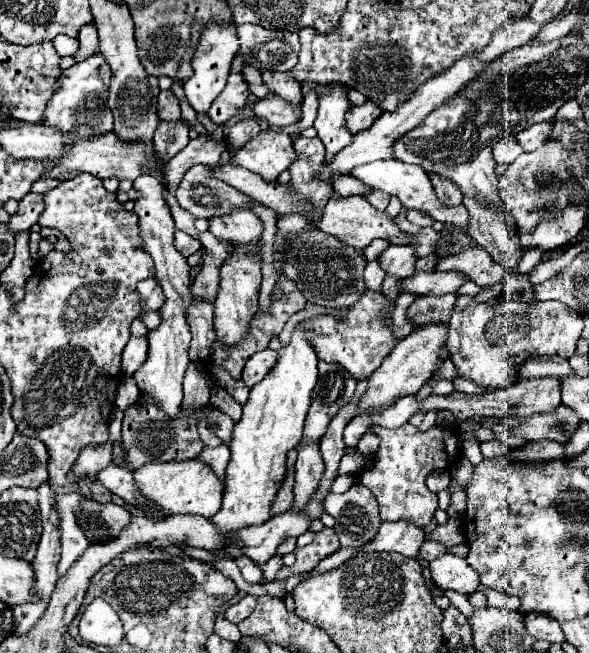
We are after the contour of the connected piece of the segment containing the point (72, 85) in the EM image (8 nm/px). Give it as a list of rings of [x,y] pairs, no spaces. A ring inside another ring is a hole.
[[[94,53],[88,59],[74,63],[70,69],[62,71],[60,87],[56,87],[56,95],[48,101],[48,107],[38,123],[48,123],[50,127],[64,131],[64,135],[68,135],[68,143],[110,133],[114,129],[114,123],[112,111],[108,111],[106,107],[108,87],[110,87],[110,67],[100,53]]]

